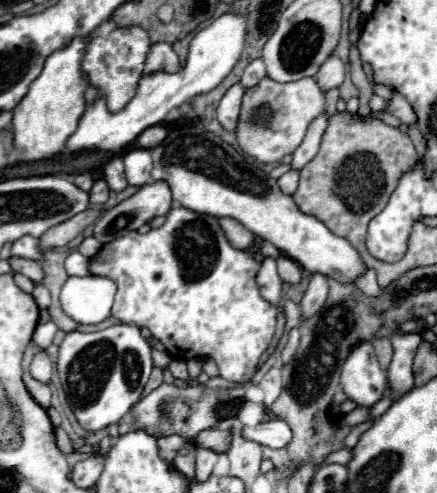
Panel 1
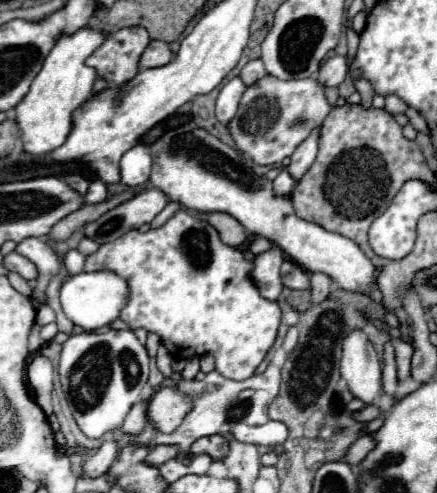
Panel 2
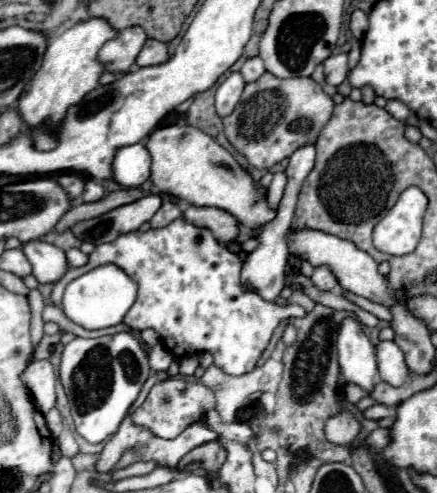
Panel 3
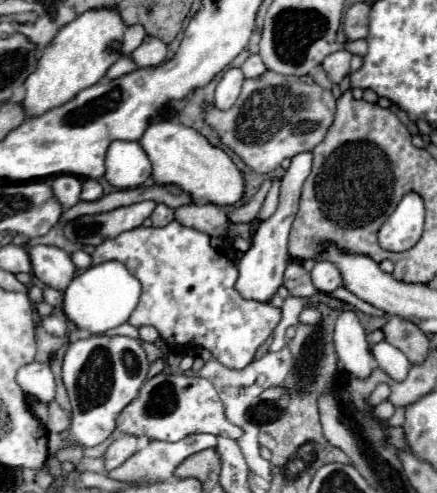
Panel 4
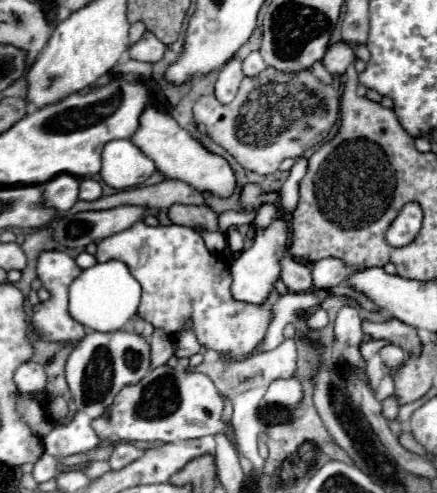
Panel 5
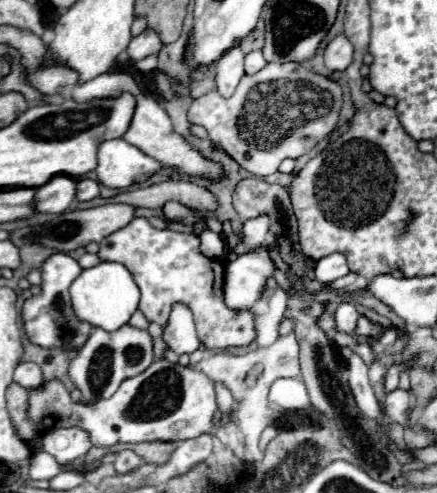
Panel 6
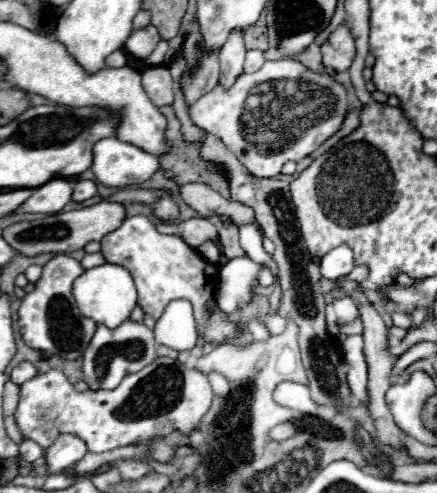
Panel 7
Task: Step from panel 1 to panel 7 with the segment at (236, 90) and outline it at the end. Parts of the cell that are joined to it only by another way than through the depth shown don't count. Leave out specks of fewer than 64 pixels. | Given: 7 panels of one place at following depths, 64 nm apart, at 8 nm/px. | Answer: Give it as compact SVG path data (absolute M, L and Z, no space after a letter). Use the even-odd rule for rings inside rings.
M232 32L232 36L224 44L224 48L220 48L220 52L218 52L218 58L220 58L220 84L224 88L230 88L236 82L236 78L244 72L242 64L244 64L246 48L244 48L242 36L244 36L242 32Z

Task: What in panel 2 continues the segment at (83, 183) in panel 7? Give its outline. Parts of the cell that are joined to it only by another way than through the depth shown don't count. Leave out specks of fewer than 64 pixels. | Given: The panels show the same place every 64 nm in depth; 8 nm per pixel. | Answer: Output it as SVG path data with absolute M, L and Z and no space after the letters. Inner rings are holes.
M94 180L84 196L84 202L86 204L100 204L108 198L108 190L106 190L106 184L102 180Z

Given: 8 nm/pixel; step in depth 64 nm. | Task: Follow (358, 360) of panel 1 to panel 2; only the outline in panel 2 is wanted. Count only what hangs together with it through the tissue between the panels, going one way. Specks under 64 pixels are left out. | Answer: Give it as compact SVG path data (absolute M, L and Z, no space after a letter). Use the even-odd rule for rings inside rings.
M352 332L352 336L344 340L340 372L354 398L364 404L372 404L378 398L382 390L382 366L364 332Z

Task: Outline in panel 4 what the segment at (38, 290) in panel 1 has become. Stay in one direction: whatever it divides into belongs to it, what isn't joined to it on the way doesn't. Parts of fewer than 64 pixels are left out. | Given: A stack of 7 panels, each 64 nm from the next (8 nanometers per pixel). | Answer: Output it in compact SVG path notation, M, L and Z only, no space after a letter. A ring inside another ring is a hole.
M40 244L40 246L30 246L28 256L32 262L34 276L42 284L58 288L58 290L66 290L76 266L72 264L70 256L64 250L56 246Z

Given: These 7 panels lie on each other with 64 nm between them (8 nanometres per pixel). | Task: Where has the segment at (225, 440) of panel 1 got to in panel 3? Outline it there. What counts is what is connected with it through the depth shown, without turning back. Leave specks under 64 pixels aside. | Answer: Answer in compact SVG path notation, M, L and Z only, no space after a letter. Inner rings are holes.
M210 440L210 442L204 442L204 444L196 446L194 450L190 450L188 456L184 456L180 460L178 468L184 468L190 462L200 462L202 468L212 474L212 472L218 472L220 470L220 466L224 464L224 460L226 460L224 446L218 440Z

